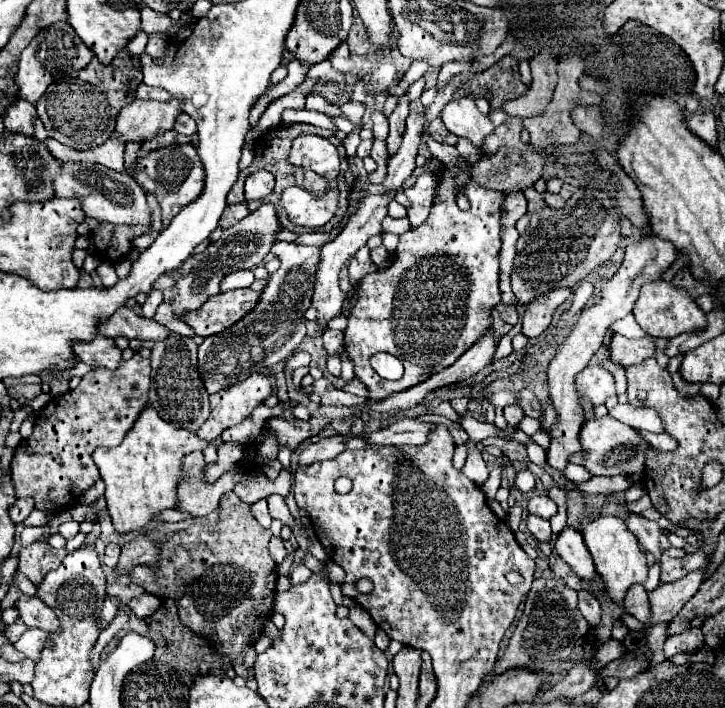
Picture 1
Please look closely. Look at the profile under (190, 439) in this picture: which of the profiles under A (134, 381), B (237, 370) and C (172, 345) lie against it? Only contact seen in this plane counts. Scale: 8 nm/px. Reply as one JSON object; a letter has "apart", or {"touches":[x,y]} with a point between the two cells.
{"A":{"touches":[116,445]},"B":"apart","C":{"touches":[169,421]}}

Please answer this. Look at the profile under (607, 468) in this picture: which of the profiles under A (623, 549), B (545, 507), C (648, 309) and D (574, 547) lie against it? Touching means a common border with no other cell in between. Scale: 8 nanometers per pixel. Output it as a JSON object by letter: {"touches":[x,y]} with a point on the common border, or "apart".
{"A":"apart","B":"apart","C":"apart","D":"apart"}

